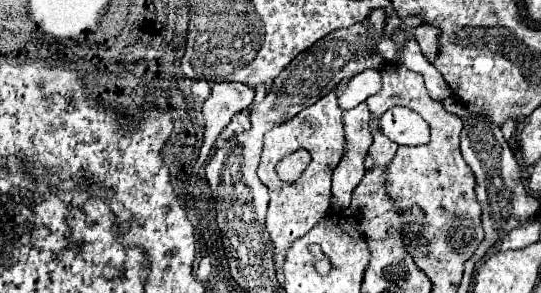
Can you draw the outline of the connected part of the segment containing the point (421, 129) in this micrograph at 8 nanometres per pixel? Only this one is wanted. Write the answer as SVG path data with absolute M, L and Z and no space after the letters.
M396 106L387 110L381 116L379 126L383 134L397 144L417 146L429 142L429 124L407 107Z

